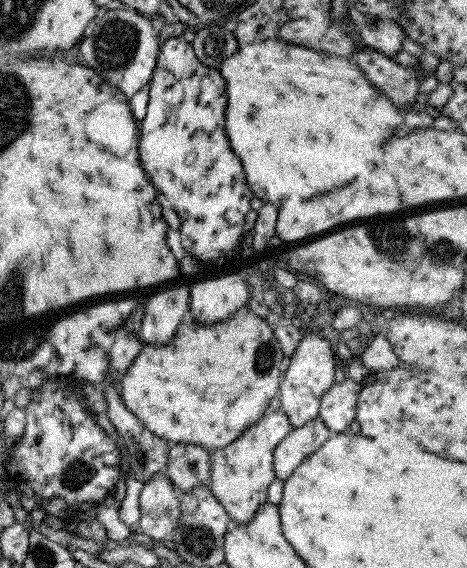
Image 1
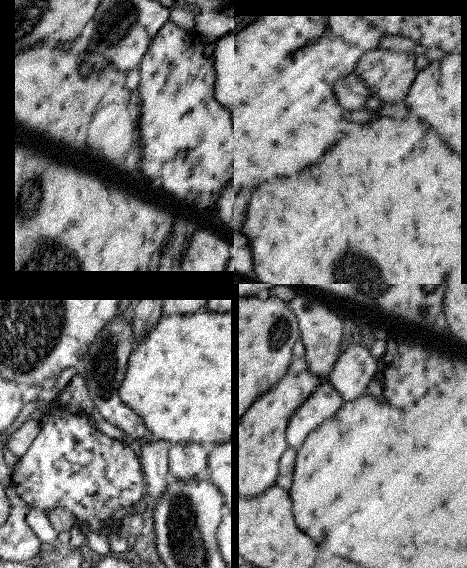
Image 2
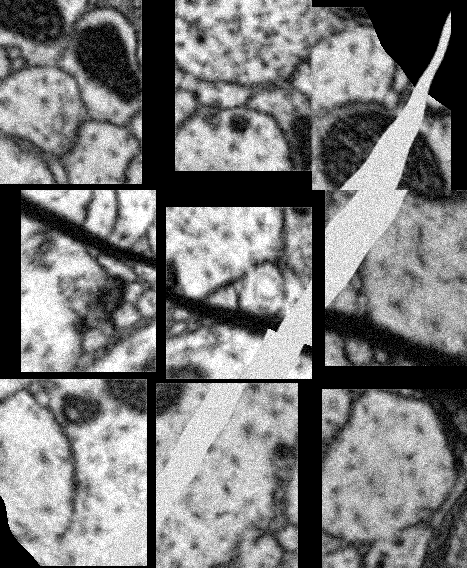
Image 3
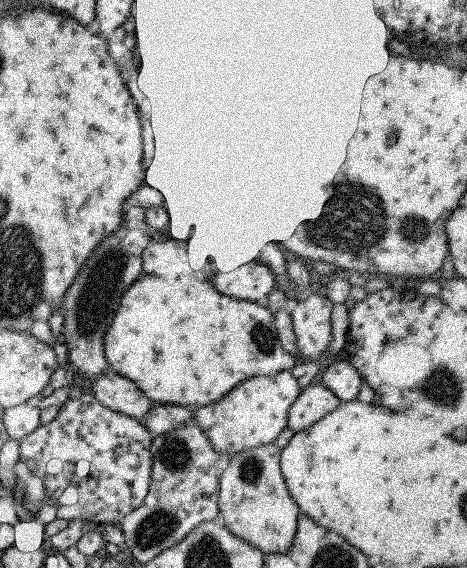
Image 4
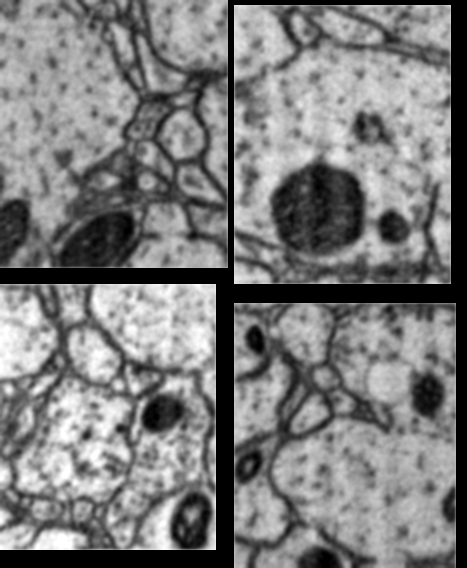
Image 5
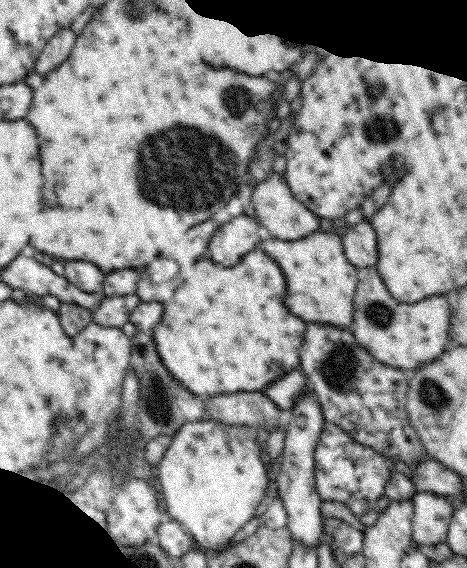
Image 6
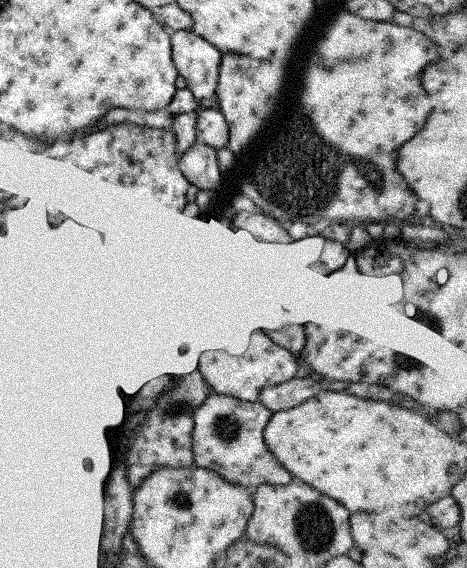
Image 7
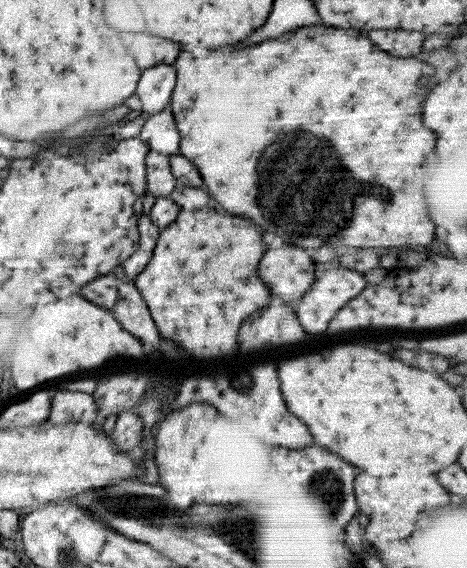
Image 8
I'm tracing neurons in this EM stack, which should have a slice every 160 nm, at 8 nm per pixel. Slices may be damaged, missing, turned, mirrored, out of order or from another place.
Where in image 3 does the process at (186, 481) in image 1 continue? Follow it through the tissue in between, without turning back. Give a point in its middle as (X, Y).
(182, 103)

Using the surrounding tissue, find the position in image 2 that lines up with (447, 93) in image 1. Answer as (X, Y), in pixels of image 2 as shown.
(430, 100)

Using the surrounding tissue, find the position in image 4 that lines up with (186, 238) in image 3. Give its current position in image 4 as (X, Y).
(225, 362)

